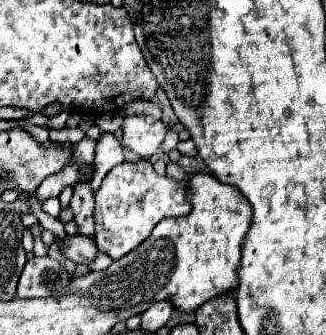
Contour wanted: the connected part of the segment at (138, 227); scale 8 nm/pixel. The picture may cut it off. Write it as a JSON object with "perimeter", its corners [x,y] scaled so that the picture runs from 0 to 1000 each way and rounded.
{"perimeter":[[[377,484],[353,496],[310,543],[291,579],[291,722],[310,752],[347,776],[377,770],[420,740],[512,645],[580,639],[586,609],[567,597],[567,543],[537,543],[512,525],[482,525],[463,484]]]}

